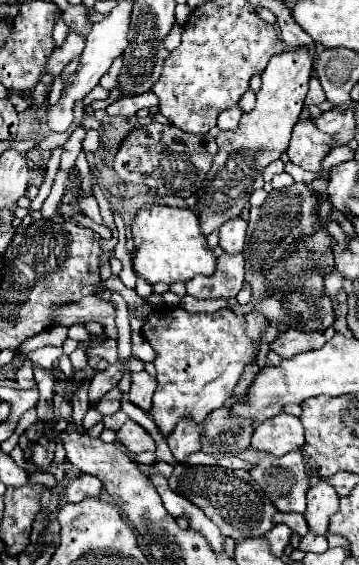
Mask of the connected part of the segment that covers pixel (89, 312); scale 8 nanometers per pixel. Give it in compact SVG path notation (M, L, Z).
M88 295L78 303L64 305L56 309L56 319L54 323L62 325L74 325L74 323L88 323L88 321L98 321L104 327L104 333L112 339L116 339L116 323L114 323L114 311L116 305L110 301L104 301L96 295Z

